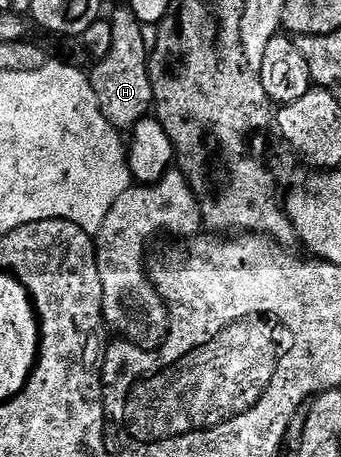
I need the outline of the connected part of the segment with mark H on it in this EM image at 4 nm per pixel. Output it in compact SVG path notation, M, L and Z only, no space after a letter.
M126 27L126 32L121 32L121 30L114 31L113 48L108 56L98 63L101 65L97 68L97 76L95 75L95 87L97 95L101 97L101 108L105 112L105 117L118 130L132 130L139 121L146 119L150 115L151 109L155 104L153 99L153 78L151 75L151 48L145 45L144 38L133 28L136 27Z

